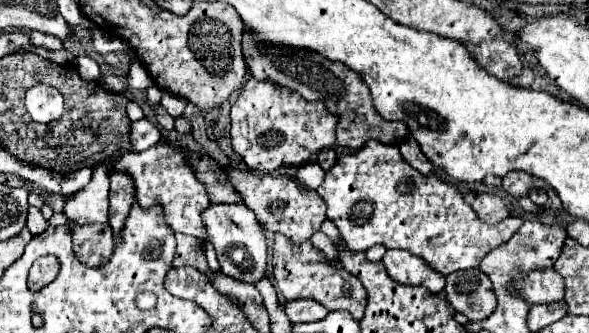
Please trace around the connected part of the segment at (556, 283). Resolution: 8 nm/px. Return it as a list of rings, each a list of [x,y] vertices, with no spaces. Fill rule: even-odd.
[[[552,268],[536,270],[516,282],[516,292],[530,304],[548,304],[564,298],[564,282]]]

